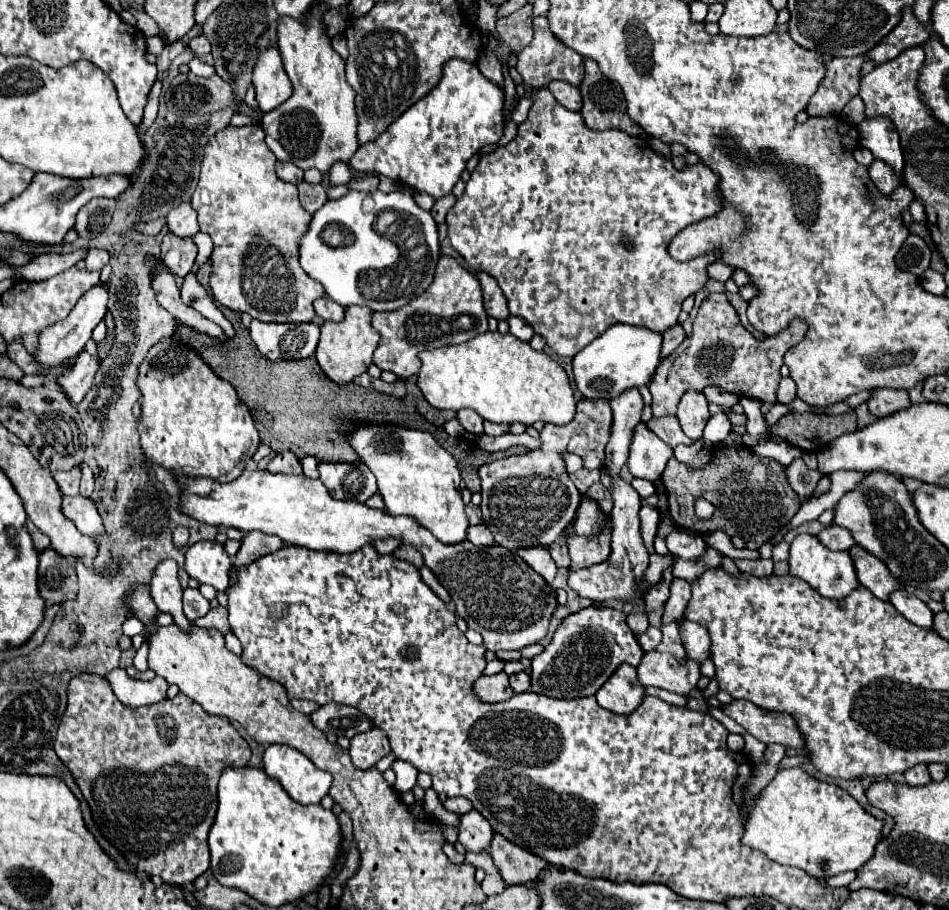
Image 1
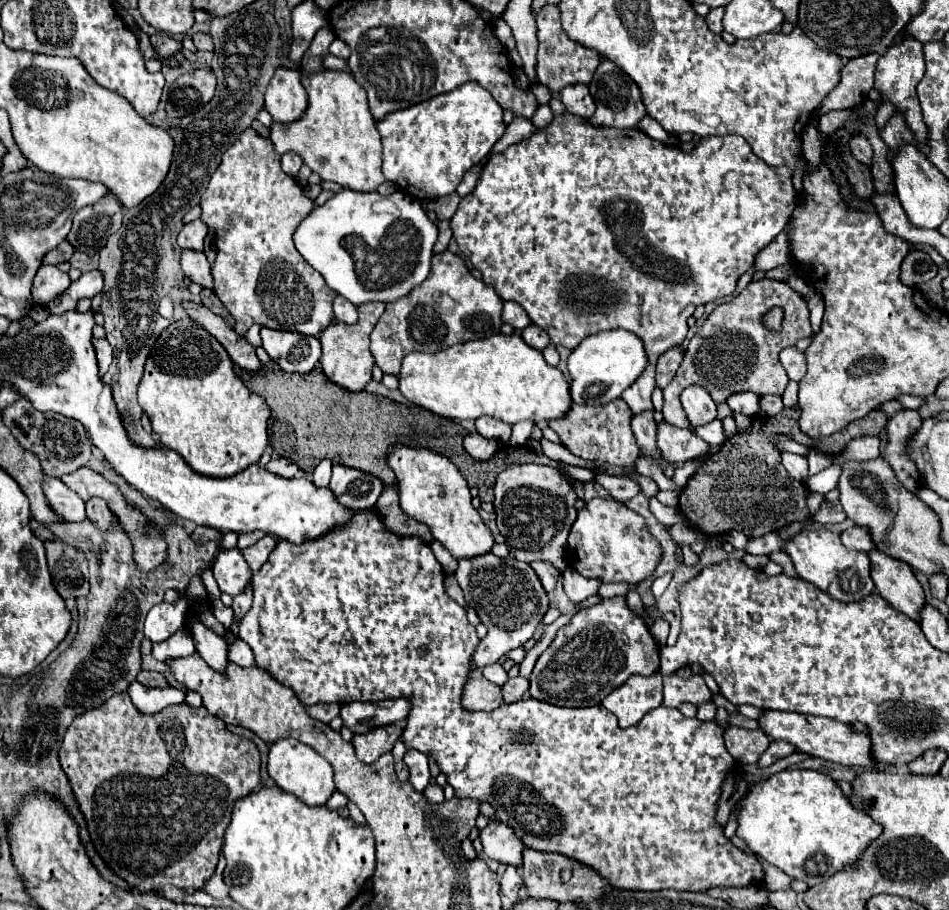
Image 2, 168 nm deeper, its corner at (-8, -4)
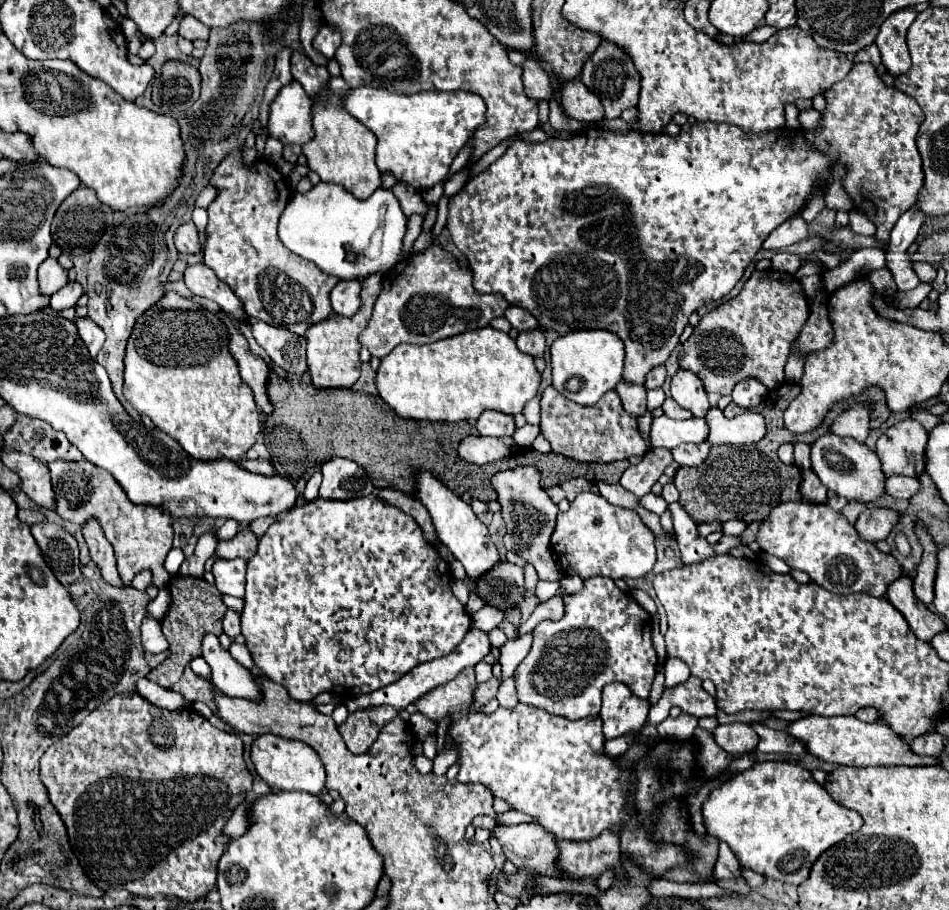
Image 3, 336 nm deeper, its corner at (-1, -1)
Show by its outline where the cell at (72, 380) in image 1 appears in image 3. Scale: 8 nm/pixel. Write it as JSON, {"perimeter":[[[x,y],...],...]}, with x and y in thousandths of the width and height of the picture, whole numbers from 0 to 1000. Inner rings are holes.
{"perimeter":[[[79,349],[79,358],[83,363],[83,369],[85,374],[90,376],[90,380],[94,382],[96,391],[100,393],[104,382],[109,382],[109,376],[111,376],[111,369],[109,369],[109,363],[96,352],[96,349]]]}

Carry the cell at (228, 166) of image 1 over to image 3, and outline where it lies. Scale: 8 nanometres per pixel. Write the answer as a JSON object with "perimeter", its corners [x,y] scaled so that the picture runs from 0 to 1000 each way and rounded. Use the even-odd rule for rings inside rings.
{"perimeter":[[[248,165],[227,185],[222,202],[231,207],[231,215],[218,229],[220,244],[216,251],[214,288],[227,297],[231,308],[250,321],[262,349],[302,360],[315,369],[319,369],[326,358],[345,352],[351,345],[347,321],[357,305],[302,277],[290,255],[292,235],[298,233],[307,213],[298,191],[279,178],[256,182],[254,165]]]}

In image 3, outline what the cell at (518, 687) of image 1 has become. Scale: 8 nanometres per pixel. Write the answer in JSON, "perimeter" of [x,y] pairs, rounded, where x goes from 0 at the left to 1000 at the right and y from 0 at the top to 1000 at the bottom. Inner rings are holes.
{"perimeter":[[[517,745],[517,747],[509,749],[509,752],[503,752],[501,760],[498,760],[498,771],[494,776],[494,782],[503,782],[503,778],[511,776],[517,767],[522,767],[524,756],[526,756],[526,747],[524,745]]]}

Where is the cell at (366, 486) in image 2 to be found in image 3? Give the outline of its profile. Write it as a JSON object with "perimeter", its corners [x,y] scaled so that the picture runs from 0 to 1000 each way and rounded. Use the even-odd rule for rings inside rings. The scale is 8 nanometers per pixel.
{"perimeter":[[[349,503],[340,510],[340,532],[336,545],[345,549],[370,549],[378,545],[389,545],[395,534],[387,519],[366,503]]]}

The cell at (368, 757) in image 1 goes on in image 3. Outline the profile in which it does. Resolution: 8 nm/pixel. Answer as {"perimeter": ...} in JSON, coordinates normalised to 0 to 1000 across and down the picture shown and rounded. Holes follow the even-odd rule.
{"perimeter":[[[391,776],[368,785],[366,791],[357,796],[357,804],[372,829],[383,829],[397,813],[401,798],[408,796],[408,791],[414,791],[416,787],[418,780],[414,776]]]}

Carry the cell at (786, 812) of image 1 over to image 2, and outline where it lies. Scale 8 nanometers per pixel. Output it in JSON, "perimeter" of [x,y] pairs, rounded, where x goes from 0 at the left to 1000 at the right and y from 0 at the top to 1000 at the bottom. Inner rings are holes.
{"perimeter":[[[828,845],[816,849],[813,854],[797,863],[784,876],[782,891],[778,898],[778,913],[776,913],[776,918],[786,924],[792,937],[803,942],[811,951],[824,955],[828,962],[849,968],[854,975],[868,970],[870,966],[879,964],[883,957],[891,953],[904,951],[908,937],[927,915],[929,915],[929,907],[923,904],[910,891],[898,887],[894,876],[887,871],[887,867],[881,863],[881,858],[875,852],[854,845],[835,845],[835,847]]]}

